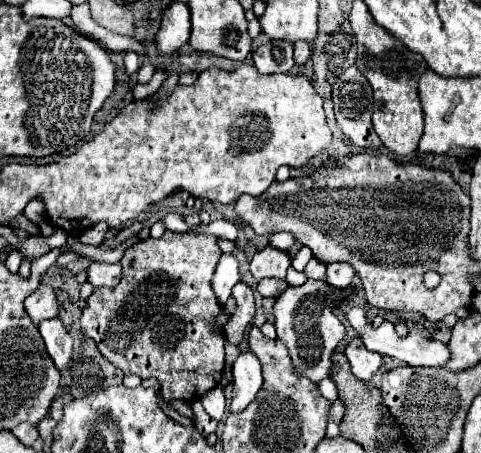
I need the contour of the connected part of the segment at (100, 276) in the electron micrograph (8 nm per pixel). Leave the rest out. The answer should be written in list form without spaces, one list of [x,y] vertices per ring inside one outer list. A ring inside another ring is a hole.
[[[91,263],[87,269],[93,287],[115,287],[121,281],[121,263]]]

